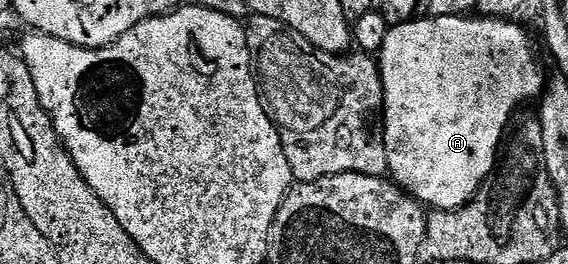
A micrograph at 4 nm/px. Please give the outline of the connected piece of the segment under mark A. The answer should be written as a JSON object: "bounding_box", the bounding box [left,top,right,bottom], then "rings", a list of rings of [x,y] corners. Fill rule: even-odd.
{"bounding_box":[380,16,544,210],"rings":[[[419,16],[413,22],[391,26],[380,51],[388,174],[426,208],[461,210],[467,206],[498,161],[502,133],[514,109],[525,98],[537,99],[544,90],[542,70],[525,28],[497,16],[474,17]]]}

